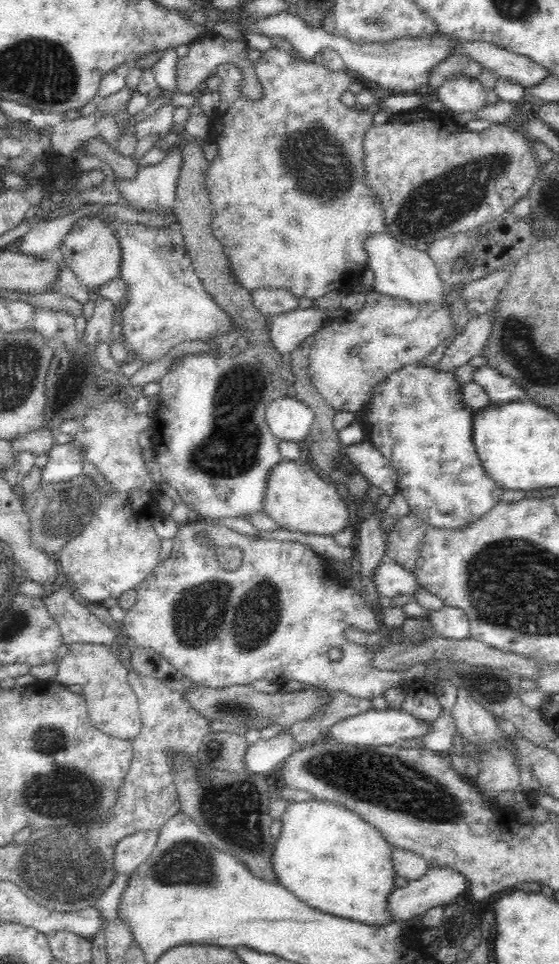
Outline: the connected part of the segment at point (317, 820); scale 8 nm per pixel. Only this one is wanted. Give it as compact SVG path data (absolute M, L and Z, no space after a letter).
M319 798L302 801L288 804L281 817L281 832L272 850L272 869L276 873L277 883L304 904L319 911L358 920L370 926L384 926L392 922L394 917L388 913L386 900L388 894L395 890L395 872L390 857L394 846L386 842L377 828L342 805Z

